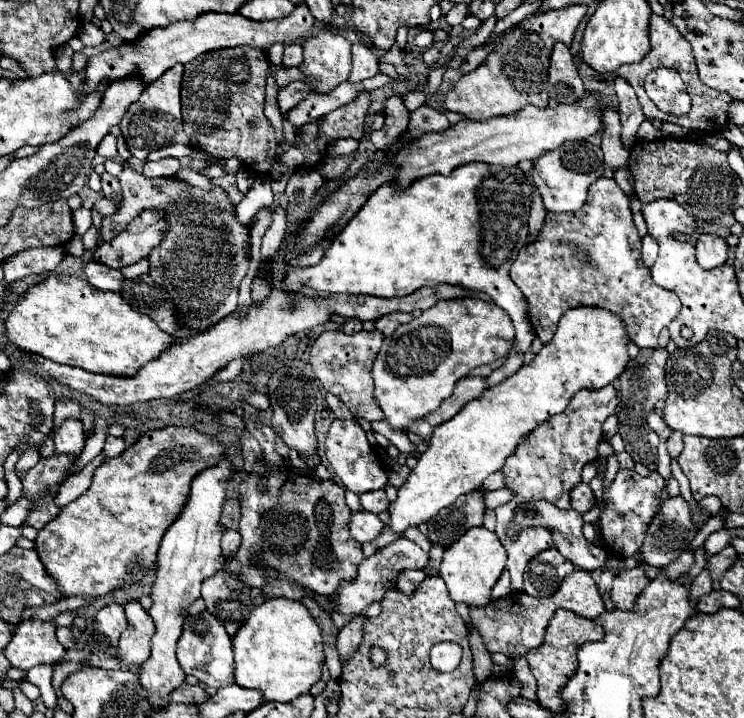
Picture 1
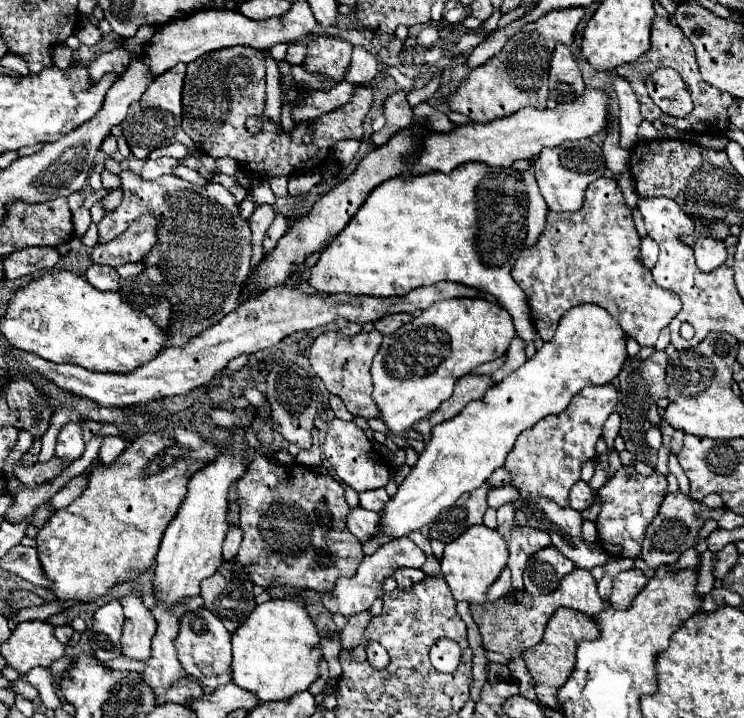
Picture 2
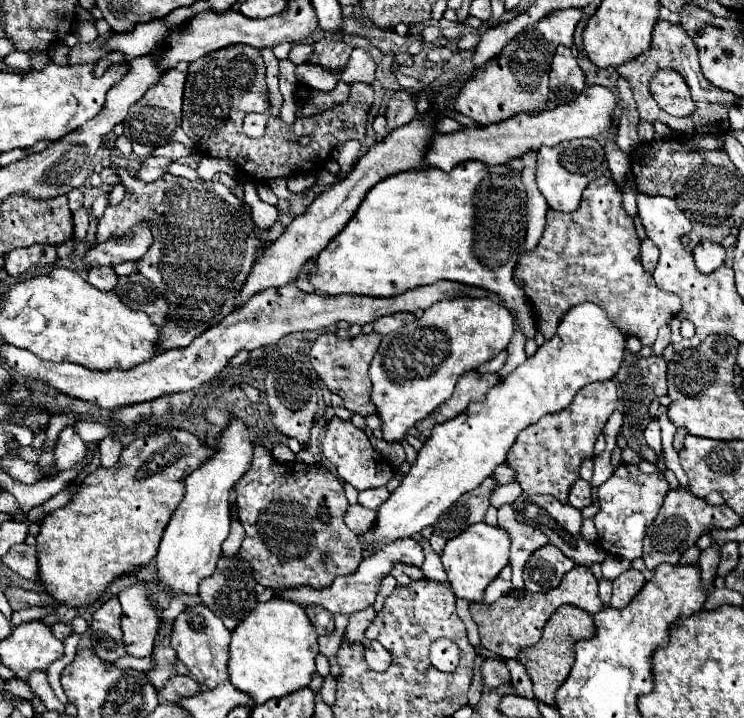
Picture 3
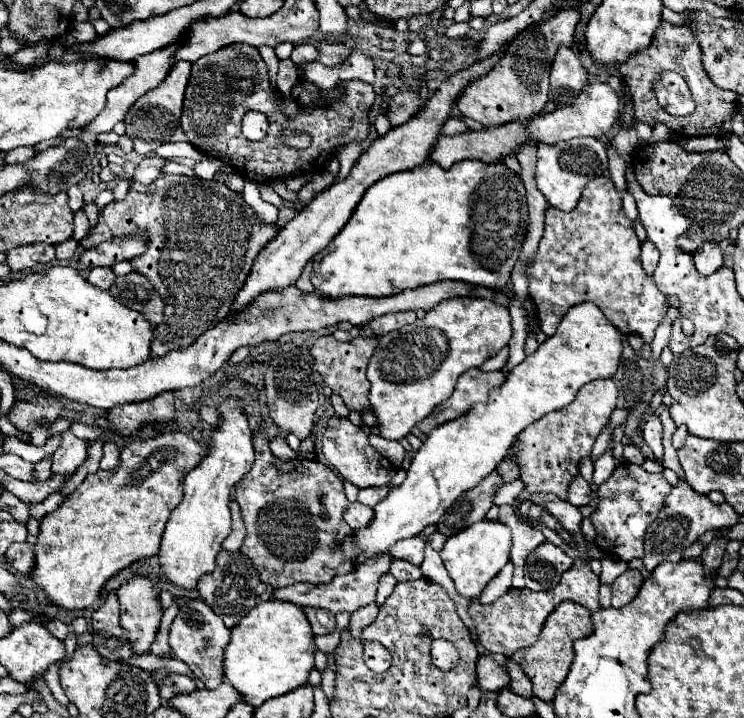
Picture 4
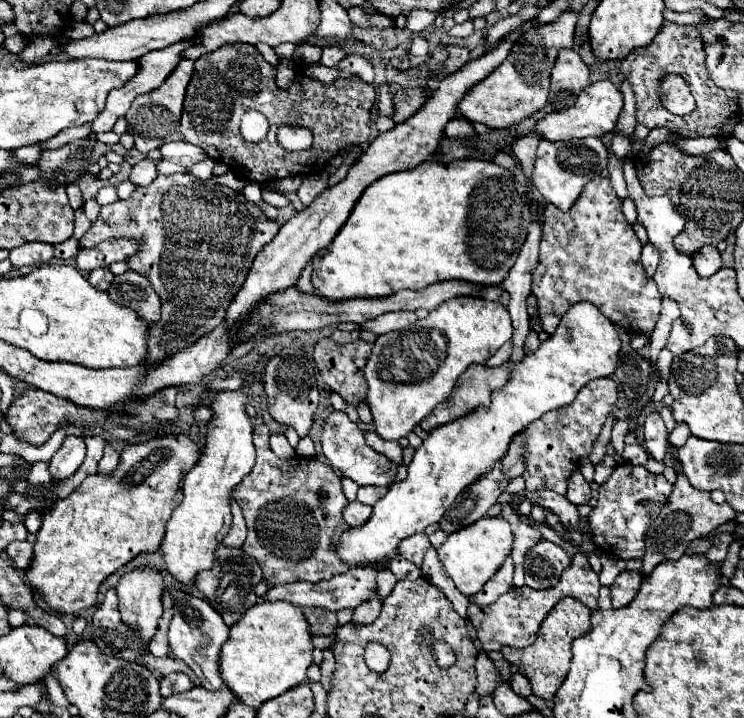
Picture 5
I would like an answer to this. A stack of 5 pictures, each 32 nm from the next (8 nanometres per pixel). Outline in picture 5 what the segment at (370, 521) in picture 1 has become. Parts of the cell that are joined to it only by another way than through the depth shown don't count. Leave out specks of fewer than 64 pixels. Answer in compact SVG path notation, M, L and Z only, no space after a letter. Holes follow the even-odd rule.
M358 500L356 502L350 502L346 506L346 510L344 510L344 520L346 520L346 524L350 528L356 528L360 524L366 524L370 516L372 516L372 506L366 506L366 504L358 502Z

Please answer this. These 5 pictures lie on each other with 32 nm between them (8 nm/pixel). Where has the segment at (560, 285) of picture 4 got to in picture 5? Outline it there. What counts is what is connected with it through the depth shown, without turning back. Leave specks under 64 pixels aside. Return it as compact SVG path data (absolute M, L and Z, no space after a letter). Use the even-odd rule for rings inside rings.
M596 176L596 178L582 190L582 194L580 194L580 198L576 200L574 208L568 210L568 212L562 212L562 210L558 210L556 206L548 204L546 210L544 210L544 234L542 234L542 242L540 242L538 264L536 264L534 272L532 272L532 294L534 294L536 300L538 300L538 314L540 314L540 320L542 320L542 330L544 330L546 334L554 334L554 330L556 330L560 318L566 314L566 310L568 310L572 304L578 304L578 302L588 300L588 302L592 302L594 306L598 306L606 318L610 318L614 324L618 324L618 326L624 328L626 332L636 330L636 332L642 332L644 336L652 336L652 330L654 330L654 326L656 326L656 322L658 322L658 318L660 318L662 294L658 292L654 280L650 280L650 278L646 276L644 268L640 266L640 248L642 248L642 244L640 244L640 240L636 238L632 226L628 224L628 220L626 220L624 214L622 214L622 200L616 196L616 192L614 192L614 188L612 188L612 184L610 184L610 178Z

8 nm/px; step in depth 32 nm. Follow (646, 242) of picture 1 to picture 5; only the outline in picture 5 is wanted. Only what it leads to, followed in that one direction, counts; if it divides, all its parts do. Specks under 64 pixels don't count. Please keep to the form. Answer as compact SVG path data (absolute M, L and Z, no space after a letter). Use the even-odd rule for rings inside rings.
M650 242L642 246L642 266L648 276L654 276L654 270L658 266L658 252L656 252L656 248L652 248Z

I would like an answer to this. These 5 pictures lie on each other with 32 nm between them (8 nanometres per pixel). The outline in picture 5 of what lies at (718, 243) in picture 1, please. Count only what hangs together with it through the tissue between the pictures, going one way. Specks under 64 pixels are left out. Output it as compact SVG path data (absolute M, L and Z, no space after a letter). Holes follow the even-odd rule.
M716 246L700 248L700 252L696 252L692 258L694 258L694 268L702 278L708 278L708 276L712 276L714 272L718 272L722 268L720 250Z

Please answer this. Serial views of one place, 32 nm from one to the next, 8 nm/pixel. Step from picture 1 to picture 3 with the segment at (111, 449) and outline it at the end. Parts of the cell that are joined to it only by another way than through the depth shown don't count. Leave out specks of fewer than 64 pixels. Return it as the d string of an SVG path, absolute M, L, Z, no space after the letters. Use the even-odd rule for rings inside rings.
M112 436L104 438L100 442L100 466L110 468L112 464L116 464L122 448L124 448L124 444L118 438L112 438Z

